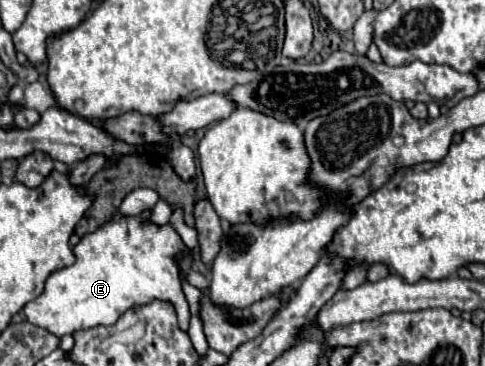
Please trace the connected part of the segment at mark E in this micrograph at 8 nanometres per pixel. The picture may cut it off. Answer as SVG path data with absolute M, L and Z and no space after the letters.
M144 212L134 218L114 216L114 220L104 224L100 230L82 236L81 241L73 247L76 257L74 264L70 268L52 272L46 278L42 294L22 308L26 320L34 326L46 328L48 332L52 332L56 336L64 336L64 334L74 334L76 330L92 328L92 326L100 326L100 324L110 326L132 306L148 304L152 300L168 300L174 304L179 327L184 332L188 332L190 308L188 308L186 296L182 292L180 278L176 278L176 262L172 260L174 254L182 256L182 252L188 252L188 248L184 246L182 238L176 234L176 230L170 224L156 226L152 222L144 222L144 216L148 216L148 214L150 212Z

